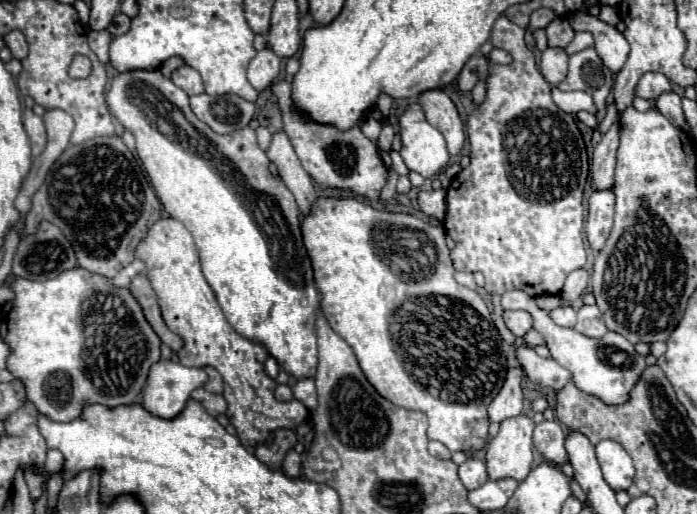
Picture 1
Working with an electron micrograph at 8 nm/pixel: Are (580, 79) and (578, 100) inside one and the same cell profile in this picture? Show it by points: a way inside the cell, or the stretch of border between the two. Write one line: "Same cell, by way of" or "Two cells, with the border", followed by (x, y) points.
Two cells, with the border (558, 87), (563, 91), (581, 90), (591, 94), (597, 108), (597, 114), (595, 115)

